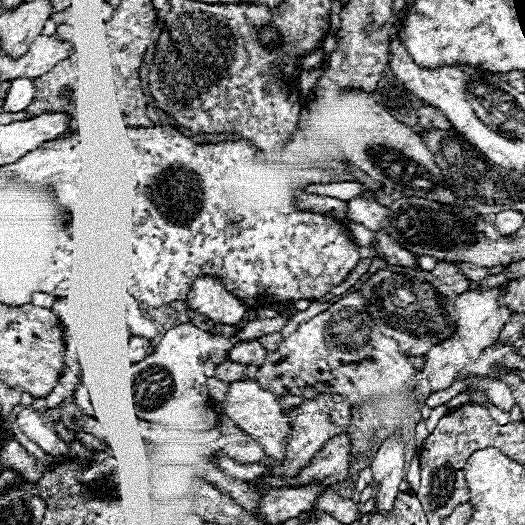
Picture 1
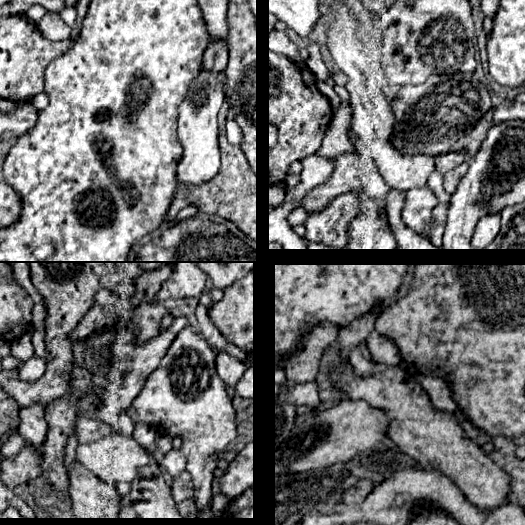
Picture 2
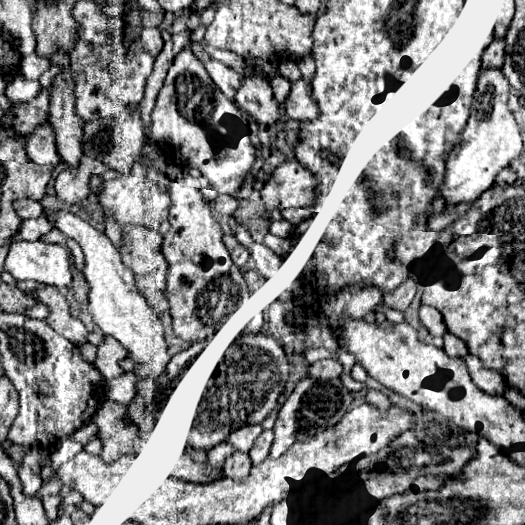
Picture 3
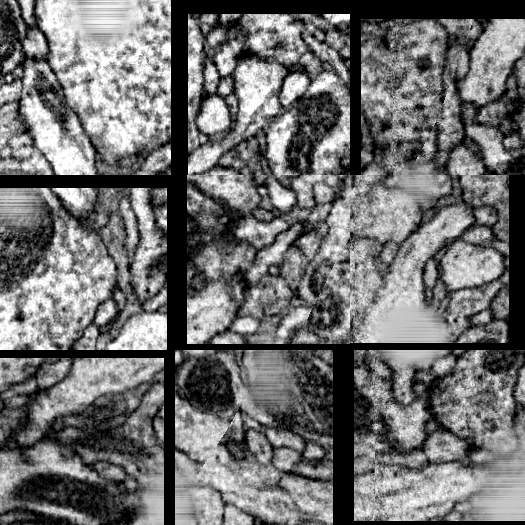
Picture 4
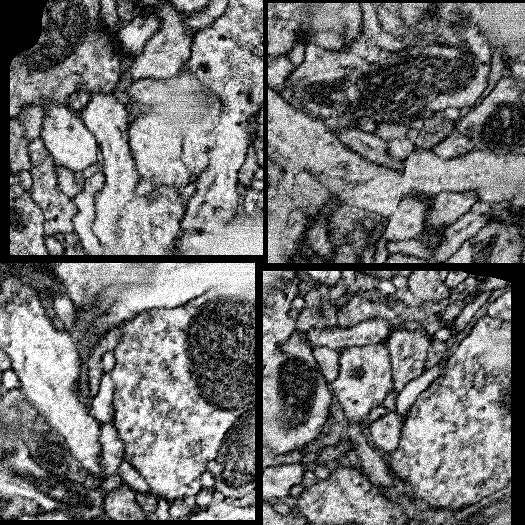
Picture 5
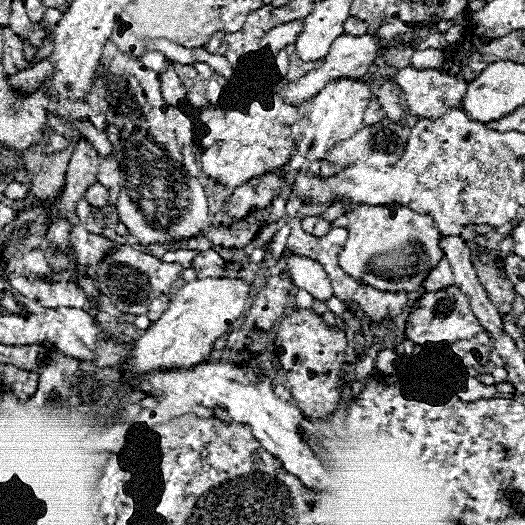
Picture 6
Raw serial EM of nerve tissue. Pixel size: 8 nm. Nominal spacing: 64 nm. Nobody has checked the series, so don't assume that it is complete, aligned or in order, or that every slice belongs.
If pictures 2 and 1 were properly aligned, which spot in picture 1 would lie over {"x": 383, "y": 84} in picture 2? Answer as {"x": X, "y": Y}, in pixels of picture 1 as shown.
{"x": 408, "y": 372}

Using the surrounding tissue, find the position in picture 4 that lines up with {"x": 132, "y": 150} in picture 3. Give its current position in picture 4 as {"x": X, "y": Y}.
{"x": 385, "y": 166}

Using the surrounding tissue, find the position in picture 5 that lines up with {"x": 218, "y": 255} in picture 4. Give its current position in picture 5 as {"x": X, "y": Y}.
{"x": 42, "y": 285}

